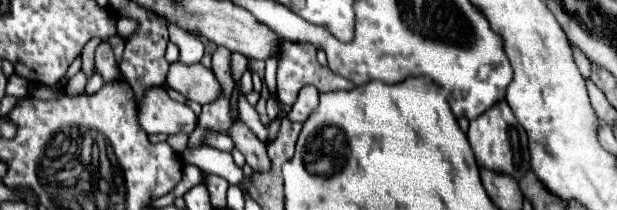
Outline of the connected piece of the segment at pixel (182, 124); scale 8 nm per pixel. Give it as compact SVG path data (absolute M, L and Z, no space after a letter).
M152 86L142 96L134 96L138 124L146 134L192 134L196 126L196 114L176 100L172 100L164 88Z

